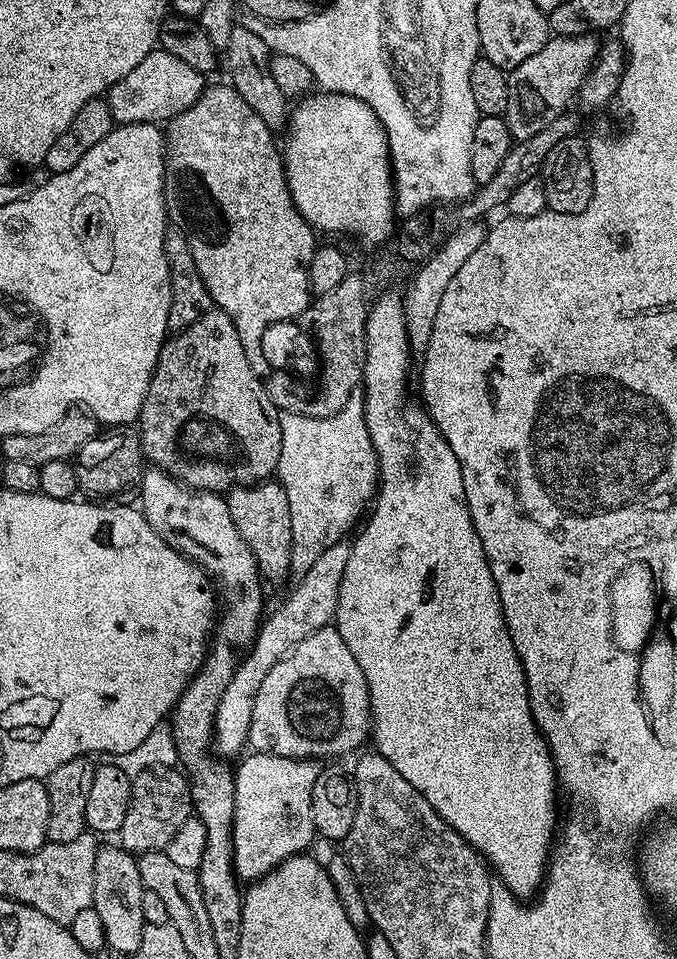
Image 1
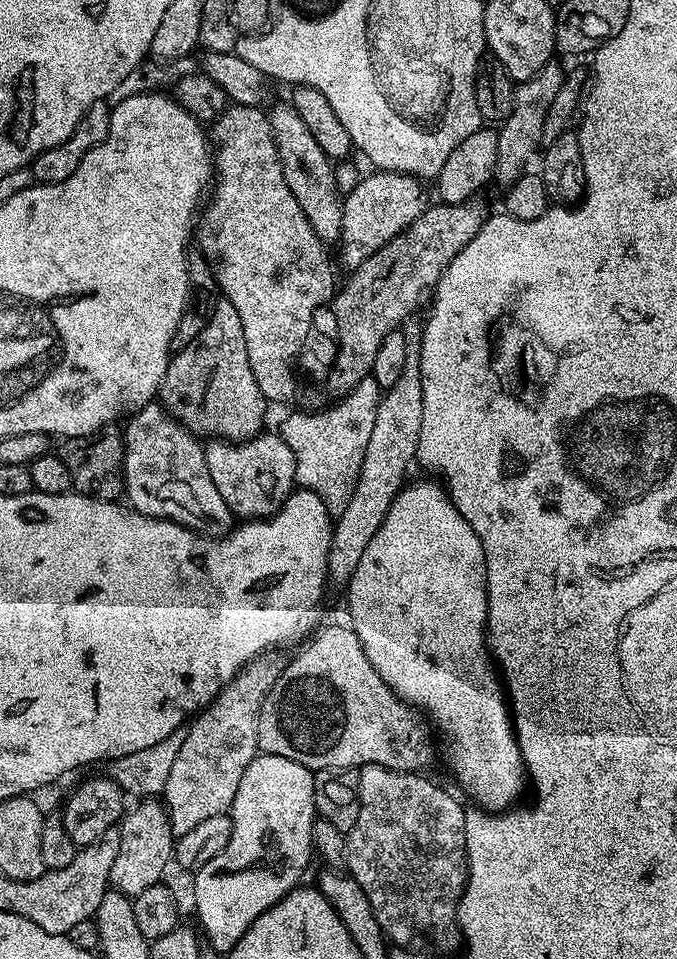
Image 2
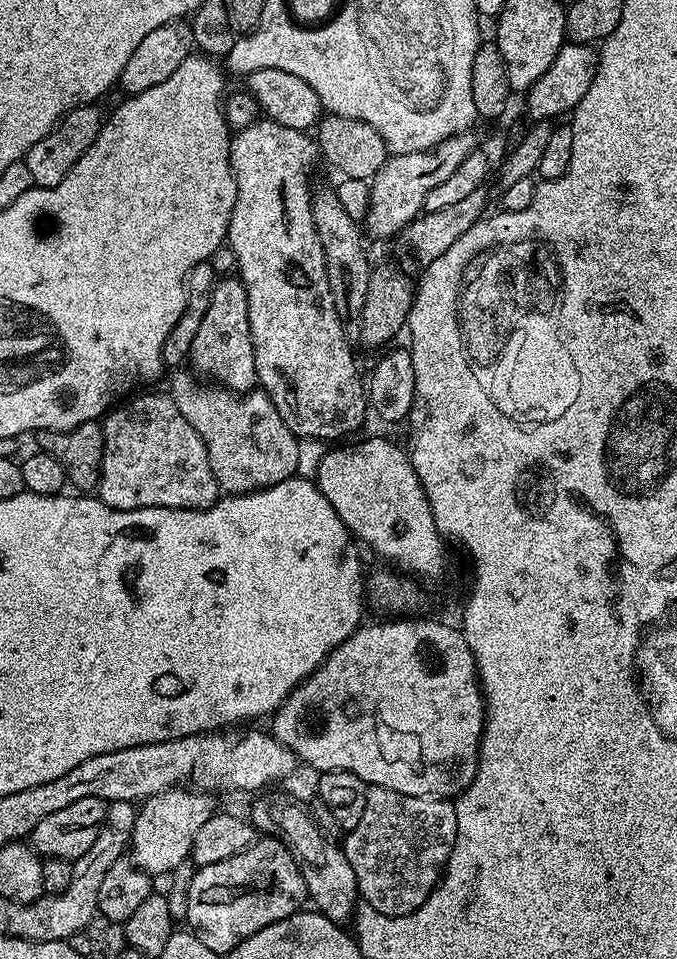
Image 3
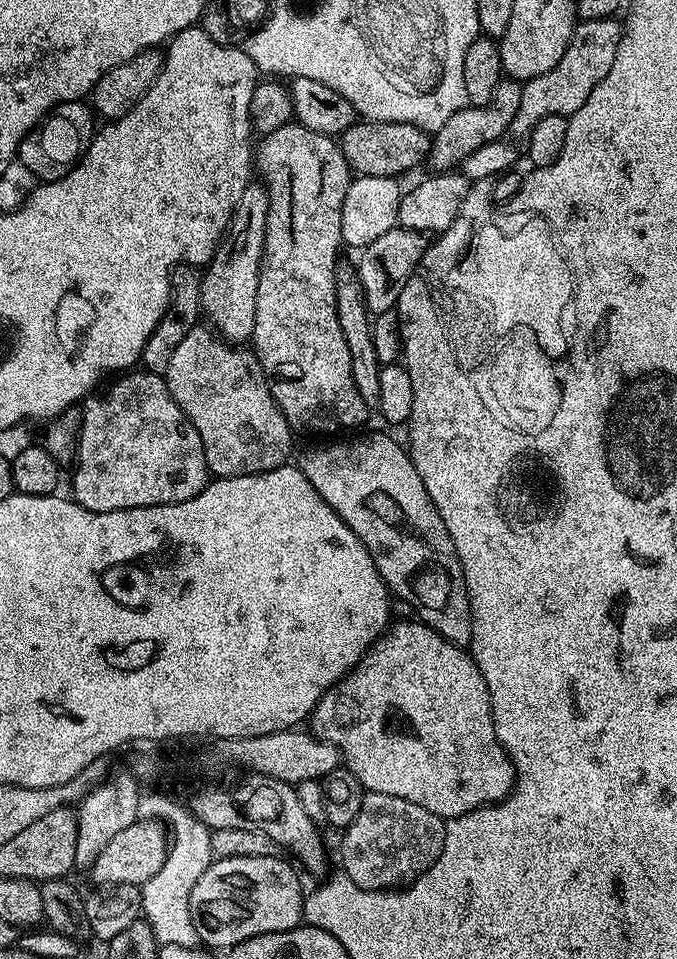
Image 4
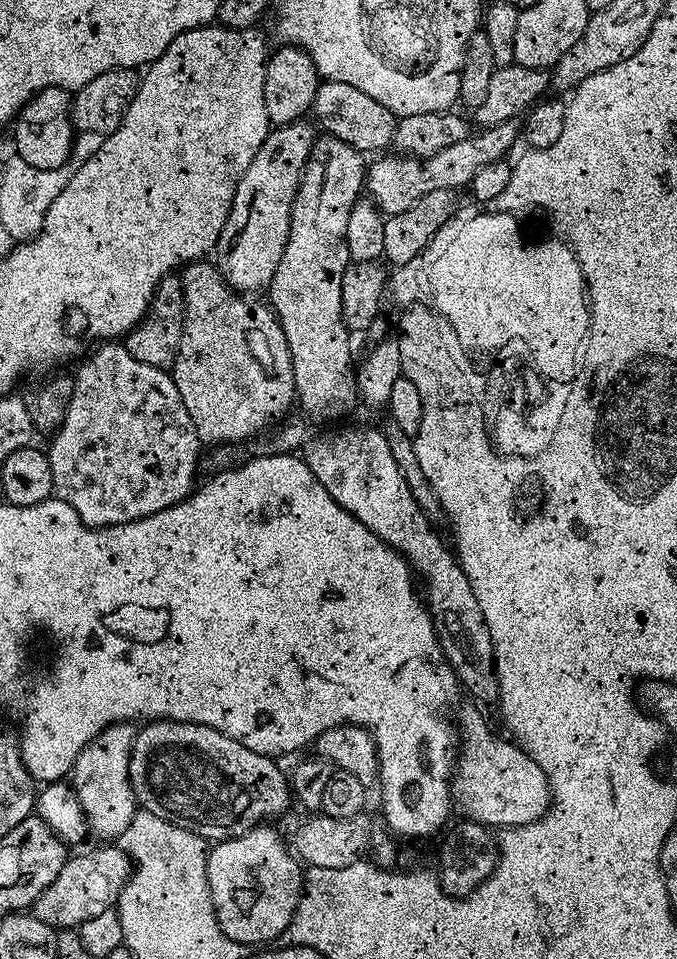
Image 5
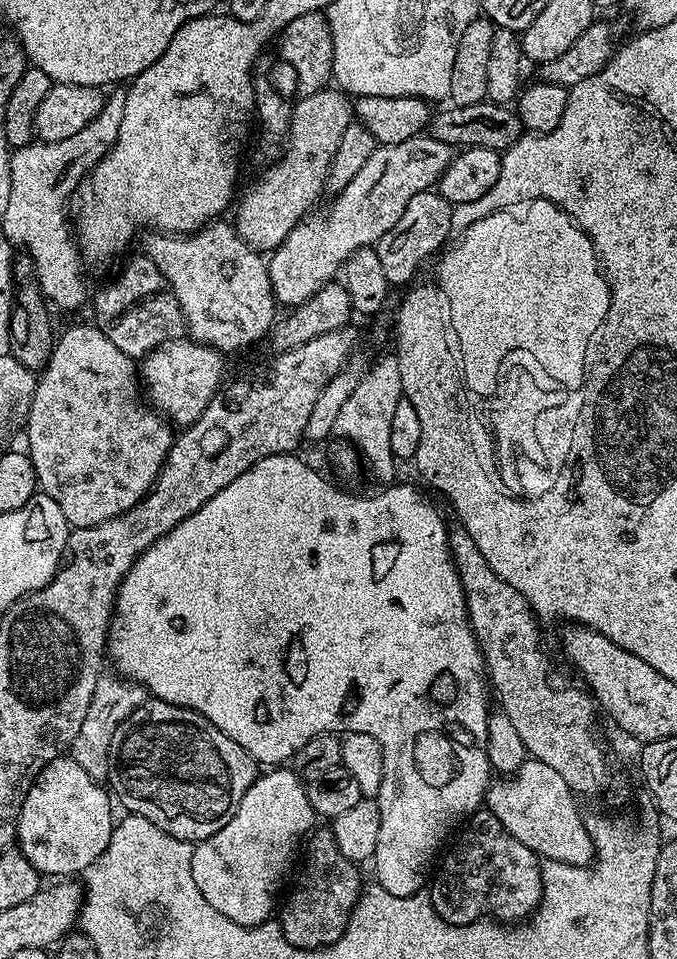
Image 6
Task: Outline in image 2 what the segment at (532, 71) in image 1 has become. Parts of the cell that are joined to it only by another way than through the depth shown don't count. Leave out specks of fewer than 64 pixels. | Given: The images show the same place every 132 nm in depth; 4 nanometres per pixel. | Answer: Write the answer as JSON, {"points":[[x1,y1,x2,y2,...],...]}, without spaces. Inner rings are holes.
{"points":[[549,62,545,68,538,70,534,78,522,80,516,84,514,94,514,110,499,125,498,131,498,162,496,163,495,183,501,184,501,189,507,190,514,181,525,175,528,163,532,160,532,155,539,153,542,148,543,123,546,121,547,111,550,104,558,95,558,90,563,86,566,77,565,70,559,68,556,62]]}

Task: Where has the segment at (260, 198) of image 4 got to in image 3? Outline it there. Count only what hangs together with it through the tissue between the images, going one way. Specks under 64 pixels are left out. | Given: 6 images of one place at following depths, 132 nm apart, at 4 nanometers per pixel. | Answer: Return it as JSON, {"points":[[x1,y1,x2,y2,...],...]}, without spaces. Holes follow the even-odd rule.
{"points":[[235,275,225,280,217,279,209,296,209,306,200,318,201,326,194,337,190,355,190,364,201,377,209,376,209,381,215,382,221,388,228,388,232,392,246,393,257,387,256,367,254,366,254,346,250,334,250,310,246,302,246,286]]}

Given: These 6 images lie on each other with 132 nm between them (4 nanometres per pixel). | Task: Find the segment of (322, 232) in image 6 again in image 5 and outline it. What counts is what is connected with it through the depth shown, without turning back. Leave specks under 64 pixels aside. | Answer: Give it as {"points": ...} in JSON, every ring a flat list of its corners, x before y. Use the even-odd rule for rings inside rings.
{"points":[[507,120,493,128,473,131,462,138,462,142,454,142,454,146,446,146,446,150,433,156,381,155,373,159,376,160,373,164,371,161,367,165,367,195,385,217,390,217,402,214,402,210,410,210,410,206,414,206,414,202,422,198,422,194,430,194,430,190,456,192,460,188,467,189,474,174,478,174,482,166,490,166,490,162,498,162,509,155,507,152,515,146,516,136,518,140,521,132,521,125,516,120]]}

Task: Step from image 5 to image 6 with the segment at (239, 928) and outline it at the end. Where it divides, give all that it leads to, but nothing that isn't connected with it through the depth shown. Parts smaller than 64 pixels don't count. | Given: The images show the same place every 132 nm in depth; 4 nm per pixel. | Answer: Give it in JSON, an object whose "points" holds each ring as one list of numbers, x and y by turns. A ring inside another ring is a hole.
{"points":[[284,766,265,772,268,772,265,776,264,773,257,775,230,822,226,822,226,826,222,826,218,834,199,841,192,849,194,886,202,890,202,898,206,898,206,902,210,902,210,906,214,906,218,914,230,918,230,922,238,922,247,928,255,928,273,915,277,907,276,895,279,894,280,883,292,864,296,843,300,839,301,843,309,835,313,827,312,820,314,821,314,813,301,777]]}

